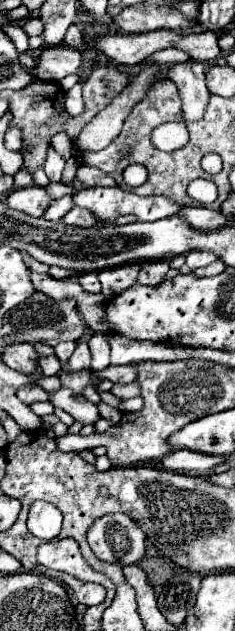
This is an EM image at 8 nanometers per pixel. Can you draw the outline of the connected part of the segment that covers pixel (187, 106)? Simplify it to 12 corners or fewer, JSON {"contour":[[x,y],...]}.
{"contour":[[177,62],[167,70],[181,92],[185,120],[201,120],[209,98],[207,66]]}

